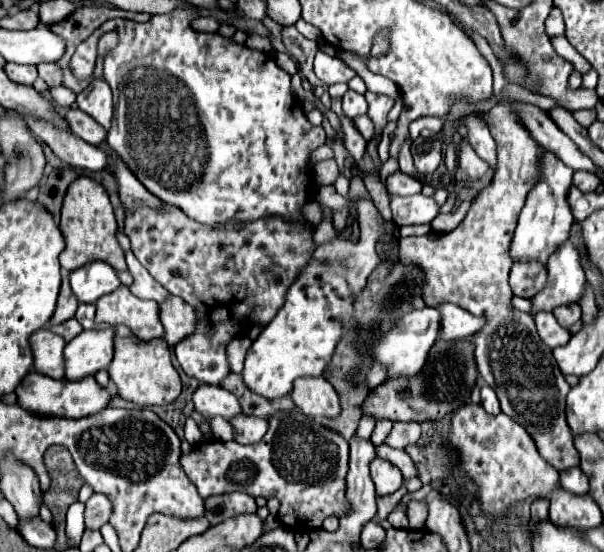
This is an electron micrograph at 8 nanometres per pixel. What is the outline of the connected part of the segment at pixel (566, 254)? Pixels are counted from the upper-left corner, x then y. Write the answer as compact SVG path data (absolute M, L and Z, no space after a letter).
M573 242L561 244L547 260L549 282L547 286L531 298L533 310L553 310L561 304L579 302L585 286L585 270L579 262L579 250Z

